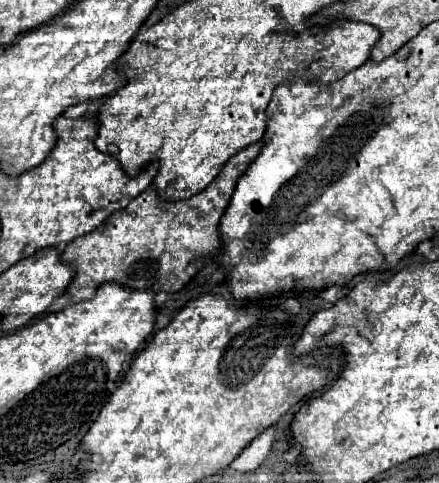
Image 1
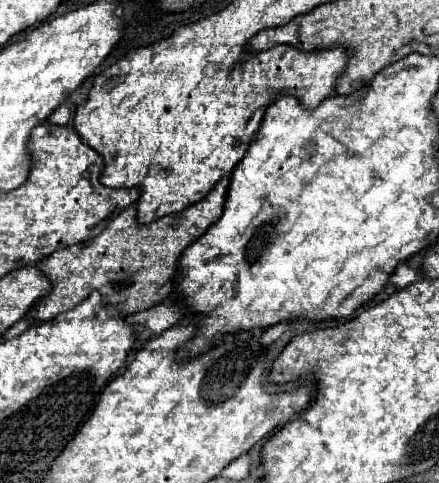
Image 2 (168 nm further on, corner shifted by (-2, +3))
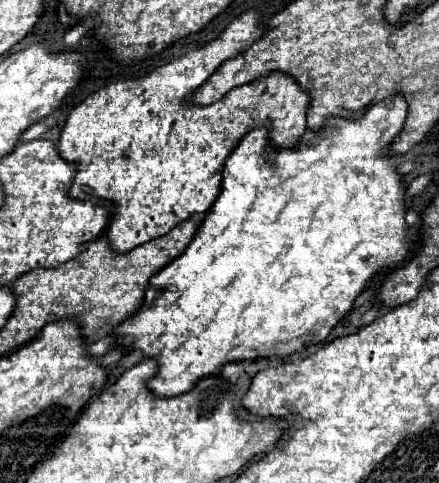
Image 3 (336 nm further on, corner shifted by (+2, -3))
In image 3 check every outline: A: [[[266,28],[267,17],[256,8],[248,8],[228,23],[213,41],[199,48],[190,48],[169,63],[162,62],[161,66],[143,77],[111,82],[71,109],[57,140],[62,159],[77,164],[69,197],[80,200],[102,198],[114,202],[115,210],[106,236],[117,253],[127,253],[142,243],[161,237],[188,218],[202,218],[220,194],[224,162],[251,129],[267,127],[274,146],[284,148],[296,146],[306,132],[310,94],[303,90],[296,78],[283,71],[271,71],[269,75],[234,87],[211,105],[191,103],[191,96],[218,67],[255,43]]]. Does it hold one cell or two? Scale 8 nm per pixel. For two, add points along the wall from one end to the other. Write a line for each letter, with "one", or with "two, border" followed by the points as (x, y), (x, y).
A: one

